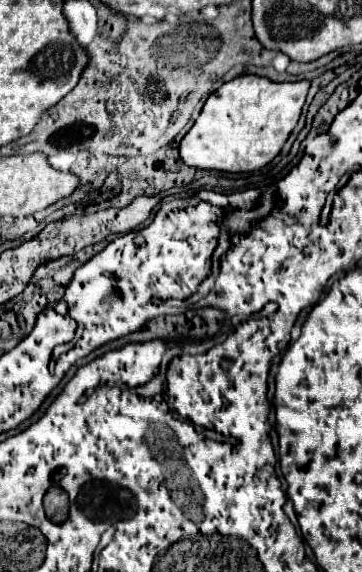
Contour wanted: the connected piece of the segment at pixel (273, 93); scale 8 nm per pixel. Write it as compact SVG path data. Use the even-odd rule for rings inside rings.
M243 74L229 82L225 82L219 90L215 90L203 110L199 112L197 120L183 136L179 144L179 156L187 166L203 168L203 170L219 170L219 172L253 172L269 164L283 148L285 140L289 138L291 130L297 126L301 116L301 108L305 104L305 96L309 90L307 80L299 82L271 82L267 78Z

